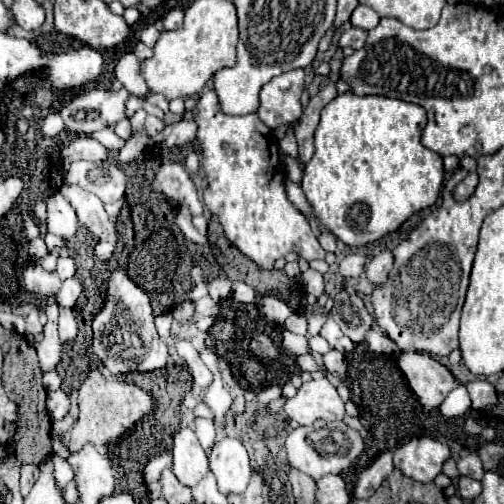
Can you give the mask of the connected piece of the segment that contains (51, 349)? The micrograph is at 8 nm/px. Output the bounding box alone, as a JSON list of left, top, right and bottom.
[35,299,63,373]

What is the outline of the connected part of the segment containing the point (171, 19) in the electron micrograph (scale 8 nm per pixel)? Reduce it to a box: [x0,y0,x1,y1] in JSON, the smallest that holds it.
[163,9,183,31]

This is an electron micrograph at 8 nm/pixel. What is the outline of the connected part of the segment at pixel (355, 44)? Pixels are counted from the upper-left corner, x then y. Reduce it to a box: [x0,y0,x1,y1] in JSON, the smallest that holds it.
[339,27,367,49]

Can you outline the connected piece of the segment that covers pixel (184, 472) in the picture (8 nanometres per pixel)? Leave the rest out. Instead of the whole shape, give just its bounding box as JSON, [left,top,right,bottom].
[173,427,209,487]

